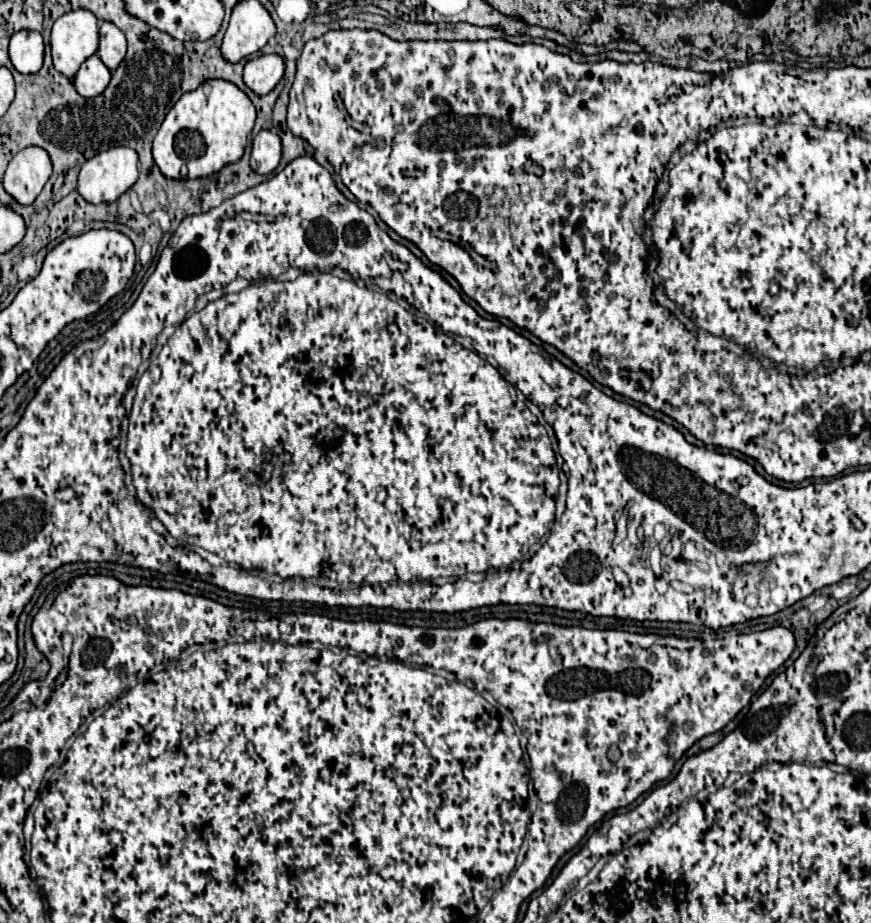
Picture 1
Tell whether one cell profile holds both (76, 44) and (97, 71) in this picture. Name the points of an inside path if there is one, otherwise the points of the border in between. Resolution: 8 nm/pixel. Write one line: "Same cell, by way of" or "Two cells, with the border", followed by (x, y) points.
Two cells, with the border (73, 80), (76, 73), (80, 70), (82, 63), (88, 57), (96, 54)

